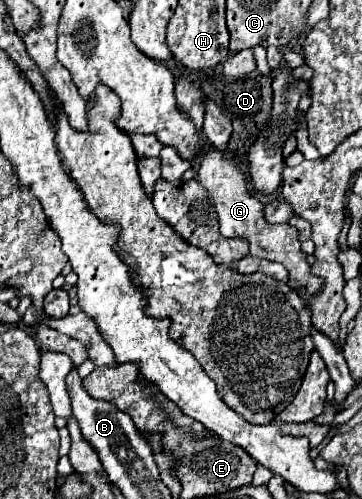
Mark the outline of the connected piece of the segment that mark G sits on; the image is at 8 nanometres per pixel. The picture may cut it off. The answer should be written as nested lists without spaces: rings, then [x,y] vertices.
[[[217,149],[205,151],[203,159],[201,159],[197,181],[209,191],[209,197],[215,201],[215,209],[219,215],[223,237],[247,239],[251,245],[253,257],[283,263],[289,271],[289,279],[293,279],[305,287],[305,295],[311,297],[311,295],[317,295],[317,291],[321,291],[324,280],[311,273],[309,263],[307,263],[307,255],[303,255],[301,243],[297,239],[299,231],[295,227],[291,227],[289,223],[269,225],[263,219],[263,203],[249,191],[247,179],[241,173],[241,169],[235,165],[235,161],[229,157],[229,151],[217,151]]]

